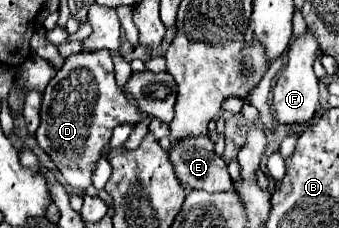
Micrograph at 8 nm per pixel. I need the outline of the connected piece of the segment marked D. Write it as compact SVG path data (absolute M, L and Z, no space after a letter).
M108 50L76 52L66 58L62 70L50 80L42 94L40 126L36 130L38 146L52 158L64 180L86 190L92 180L92 170L102 154L102 148L110 142L112 130L124 122L138 122L140 114L126 102L124 92L114 80L114 60Z

